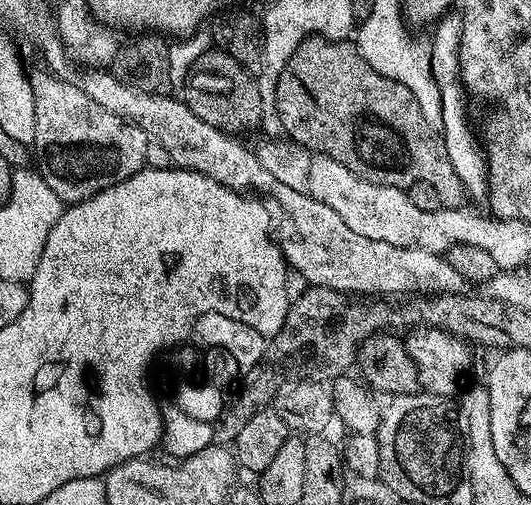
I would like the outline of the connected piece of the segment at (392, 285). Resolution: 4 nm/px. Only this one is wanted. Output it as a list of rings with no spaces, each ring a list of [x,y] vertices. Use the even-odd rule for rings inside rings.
[[[90,68],[85,73],[80,79],[82,90],[88,92],[88,96],[92,96],[100,108],[120,116],[125,122],[136,124],[136,128],[144,128],[144,132],[148,132],[148,136],[152,136],[152,140],[156,140],[156,144],[168,152],[171,163],[177,169],[195,170],[230,190],[267,194],[262,196],[271,203],[274,201],[286,213],[298,237],[295,246],[285,247],[284,257],[289,269],[293,273],[295,270],[303,278],[303,283],[341,290],[351,296],[461,295],[462,289],[467,289],[468,284],[460,272],[456,272],[456,268],[452,268],[452,264],[448,264],[446,257],[441,254],[433,254],[415,246],[384,244],[384,240],[368,240],[368,236],[352,232],[352,228],[348,228],[348,224],[344,224],[344,220],[340,220],[340,215],[332,212],[328,204],[320,204],[320,200],[311,194],[296,192],[296,188],[288,188],[288,184],[276,180],[276,176],[272,176],[272,172],[260,164],[257,153],[242,143],[241,137],[226,134],[220,128],[212,128],[212,124],[204,124],[204,120],[200,120],[200,116],[196,116],[196,112],[188,109],[186,103],[177,97],[174,99],[166,94],[140,92],[124,85],[106,68]]]

